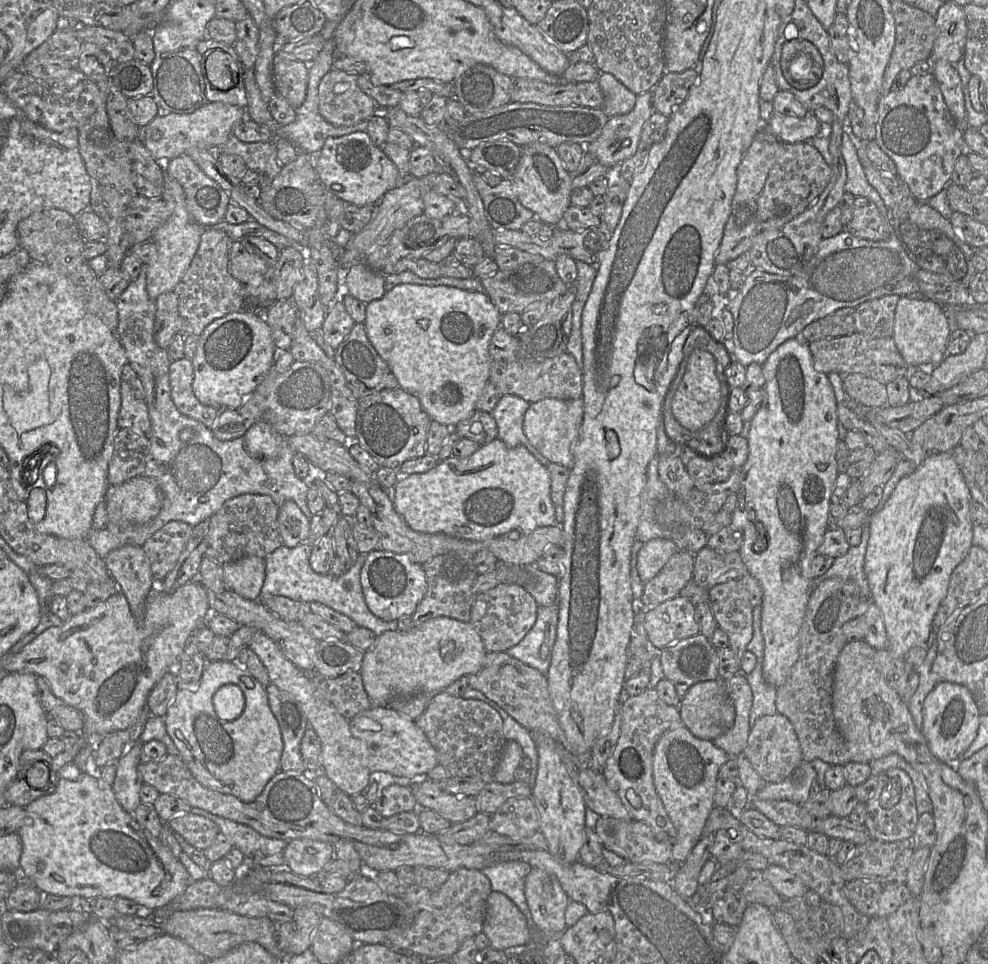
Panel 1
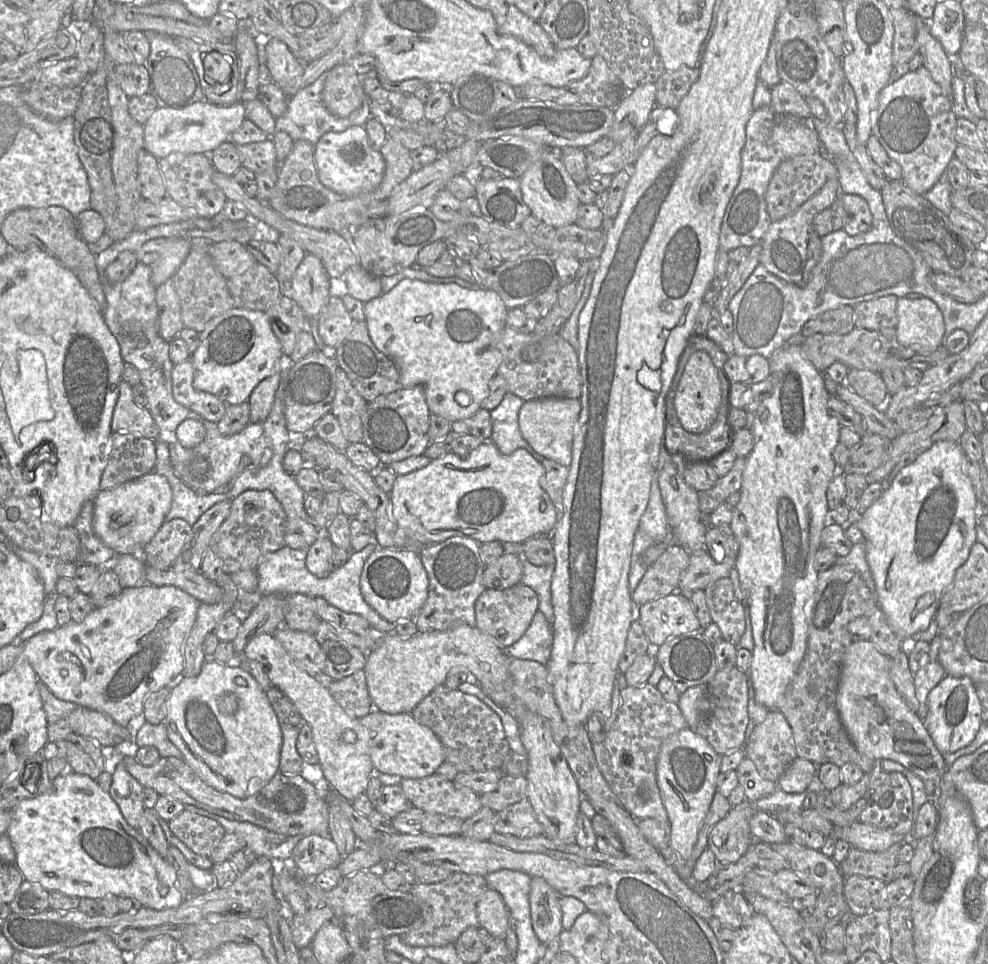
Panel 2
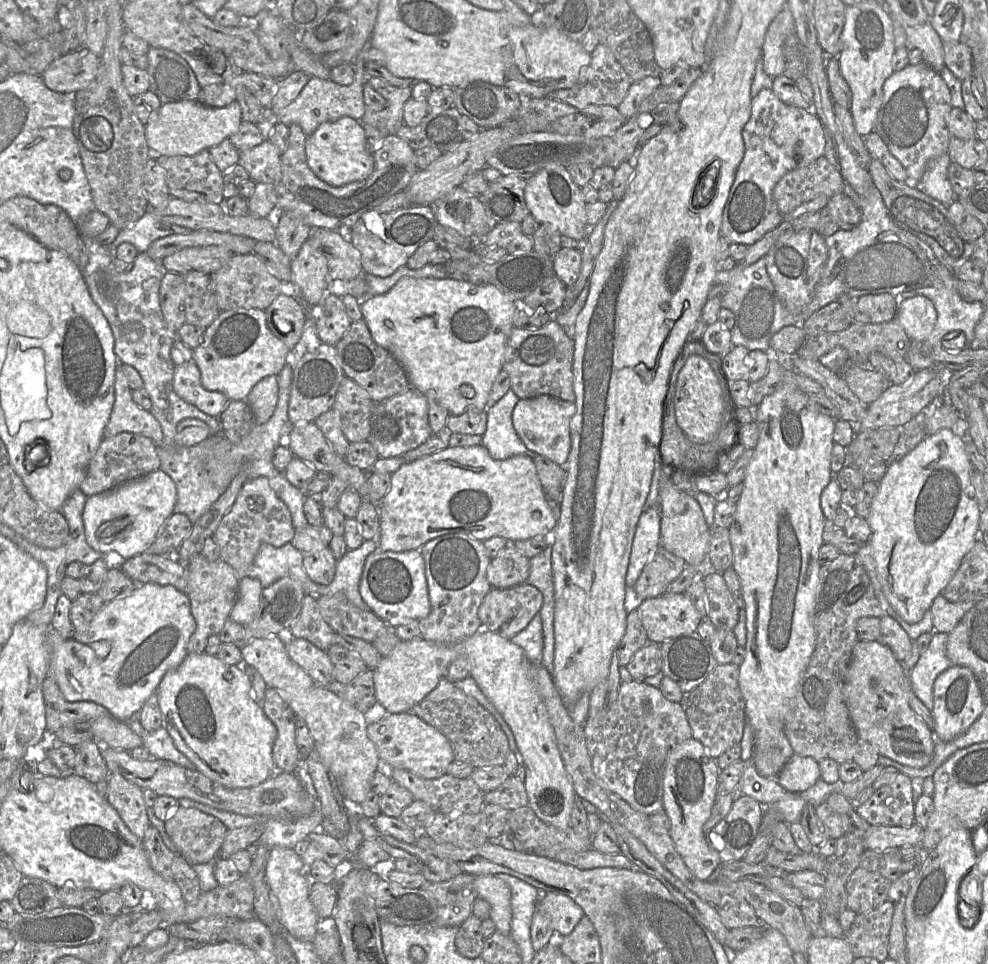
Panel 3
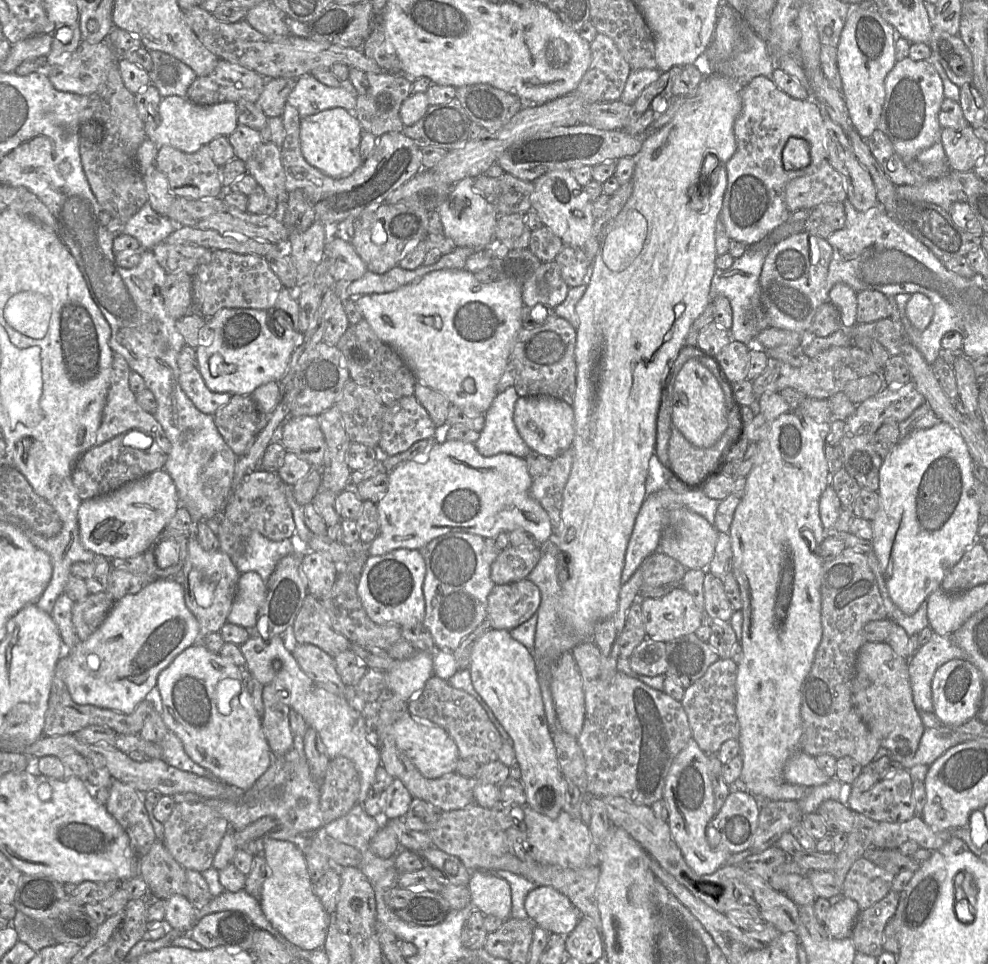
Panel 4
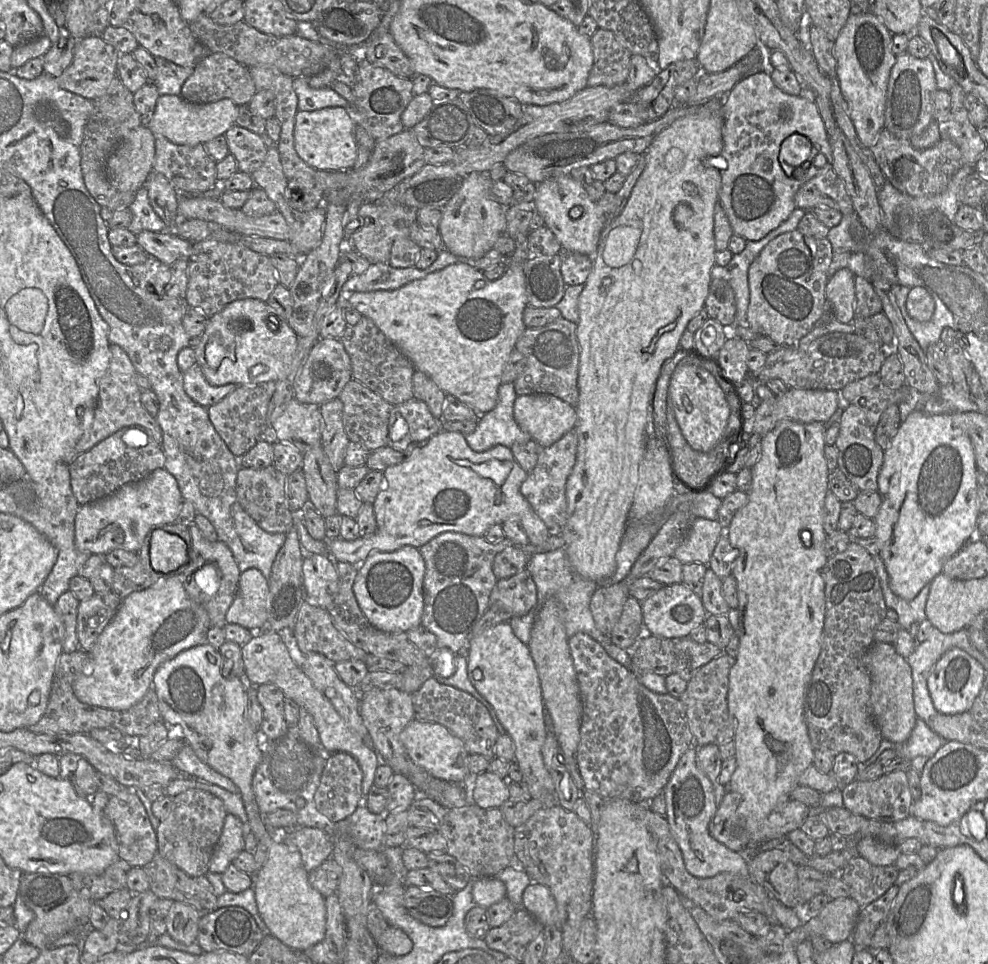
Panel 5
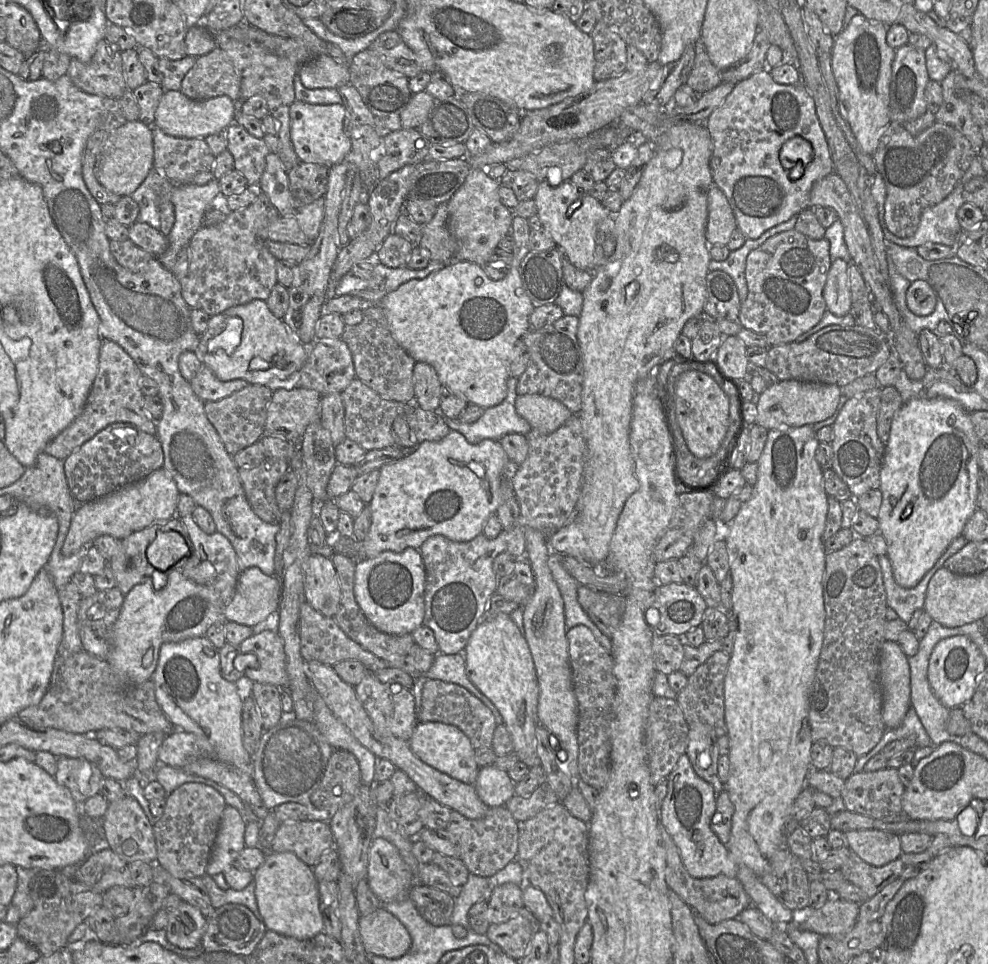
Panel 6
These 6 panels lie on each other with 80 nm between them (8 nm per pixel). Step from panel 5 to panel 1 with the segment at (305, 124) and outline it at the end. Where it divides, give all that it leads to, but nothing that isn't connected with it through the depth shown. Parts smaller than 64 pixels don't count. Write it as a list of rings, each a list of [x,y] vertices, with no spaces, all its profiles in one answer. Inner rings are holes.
[[[359,131],[359,132],[350,133],[341,137],[327,138],[321,149],[321,152],[317,155],[317,157],[315,157],[314,161],[315,161],[315,169],[318,173],[318,176],[323,186],[337,198],[356,206],[377,205],[377,203],[381,200],[381,198],[384,196],[385,193],[397,187],[402,181],[402,178],[395,164],[384,154],[382,147],[377,147],[373,144],[369,135],[366,132]]]

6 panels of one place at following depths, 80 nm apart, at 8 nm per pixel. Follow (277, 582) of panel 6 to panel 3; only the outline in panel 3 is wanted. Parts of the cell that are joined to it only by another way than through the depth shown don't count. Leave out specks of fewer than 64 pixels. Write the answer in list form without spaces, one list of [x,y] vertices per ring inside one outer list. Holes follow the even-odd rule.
[[[250,576],[241,578],[238,586],[238,596],[229,619],[243,626],[251,623],[260,606],[263,589],[258,579]]]

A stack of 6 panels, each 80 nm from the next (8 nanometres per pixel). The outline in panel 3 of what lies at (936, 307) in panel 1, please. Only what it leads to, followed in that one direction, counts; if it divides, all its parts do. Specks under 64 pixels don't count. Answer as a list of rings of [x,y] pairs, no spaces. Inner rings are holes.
[[[916,294],[900,303],[895,319],[911,341],[925,342],[935,327],[937,311],[930,299]]]

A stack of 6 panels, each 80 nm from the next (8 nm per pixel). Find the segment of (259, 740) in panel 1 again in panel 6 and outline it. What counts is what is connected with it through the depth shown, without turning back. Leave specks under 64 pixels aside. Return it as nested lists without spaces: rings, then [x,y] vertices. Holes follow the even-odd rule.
[[[202,636],[162,644],[152,681],[156,701],[176,730],[207,739],[213,749],[210,759],[252,774],[252,756],[242,742],[243,701],[236,683],[221,676],[219,649],[210,640]]]

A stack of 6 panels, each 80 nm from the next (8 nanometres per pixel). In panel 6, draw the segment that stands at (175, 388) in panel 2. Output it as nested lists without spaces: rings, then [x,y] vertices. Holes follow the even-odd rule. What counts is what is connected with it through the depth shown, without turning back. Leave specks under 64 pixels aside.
[[[202,365],[195,377],[189,382],[194,393],[203,401],[218,401],[248,385],[243,379],[219,380],[212,370]]]

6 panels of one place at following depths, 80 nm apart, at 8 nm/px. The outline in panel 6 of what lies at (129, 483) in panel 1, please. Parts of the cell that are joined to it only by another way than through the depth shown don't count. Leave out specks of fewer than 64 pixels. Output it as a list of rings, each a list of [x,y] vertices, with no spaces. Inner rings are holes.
[[[161,468],[144,479],[125,485],[103,498],[79,504],[62,546],[62,555],[68,557],[75,554],[81,547],[92,545],[101,535],[110,535],[122,541],[136,531],[175,517],[179,495],[175,481]]]

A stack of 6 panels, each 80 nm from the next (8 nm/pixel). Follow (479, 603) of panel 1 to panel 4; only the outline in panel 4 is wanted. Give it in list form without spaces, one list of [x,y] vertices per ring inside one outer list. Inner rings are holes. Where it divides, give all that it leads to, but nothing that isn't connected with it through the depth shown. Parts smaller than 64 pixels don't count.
[[[528,578],[493,587],[487,618],[493,629],[512,630],[534,615],[541,601],[539,588]]]

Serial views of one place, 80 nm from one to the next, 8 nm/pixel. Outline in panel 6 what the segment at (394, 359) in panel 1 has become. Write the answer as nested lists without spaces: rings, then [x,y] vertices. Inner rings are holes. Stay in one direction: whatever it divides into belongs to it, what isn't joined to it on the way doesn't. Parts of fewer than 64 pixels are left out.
[[[513,216],[511,235],[514,239],[513,260],[508,274],[501,280],[492,280],[484,266],[466,260],[455,260],[444,268],[430,273],[424,279],[412,279],[388,293],[379,303],[343,295],[328,299],[323,304],[323,313],[343,315],[352,310],[365,310],[379,305],[385,311],[389,328],[396,342],[416,361],[431,365],[442,386],[460,397],[467,404],[475,404],[483,409],[494,407],[504,401],[507,395],[507,381],[513,351],[518,339],[531,329],[529,317],[534,305],[523,288],[520,278],[520,264],[529,250],[530,227],[528,220]]]

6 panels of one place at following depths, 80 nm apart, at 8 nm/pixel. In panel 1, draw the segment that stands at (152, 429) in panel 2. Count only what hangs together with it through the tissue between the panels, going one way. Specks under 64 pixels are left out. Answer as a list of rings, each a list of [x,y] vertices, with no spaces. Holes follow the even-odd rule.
[[[128,382],[120,384],[121,406],[118,427],[127,428],[148,435],[151,422],[145,401],[137,400]]]

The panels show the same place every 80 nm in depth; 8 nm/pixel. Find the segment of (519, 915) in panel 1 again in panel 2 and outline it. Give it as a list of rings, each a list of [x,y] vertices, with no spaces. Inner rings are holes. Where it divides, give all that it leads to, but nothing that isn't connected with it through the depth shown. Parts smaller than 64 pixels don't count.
[[[488,888],[477,902],[479,925],[492,937],[505,939],[511,926],[511,913],[500,893]]]

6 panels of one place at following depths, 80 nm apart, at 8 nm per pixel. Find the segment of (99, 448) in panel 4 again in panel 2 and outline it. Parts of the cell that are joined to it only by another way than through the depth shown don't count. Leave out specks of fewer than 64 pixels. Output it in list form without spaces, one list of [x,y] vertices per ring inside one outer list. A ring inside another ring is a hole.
[[[128,432],[112,433],[110,454],[101,476],[100,490],[114,488],[154,471],[155,441]]]

